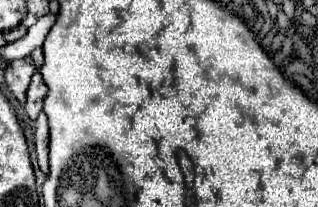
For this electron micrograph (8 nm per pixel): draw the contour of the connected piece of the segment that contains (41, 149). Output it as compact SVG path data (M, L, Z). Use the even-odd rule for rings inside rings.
M40 113L38 121L36 121L36 155L38 155L38 165L42 169L42 173L48 173L48 121L46 115Z

